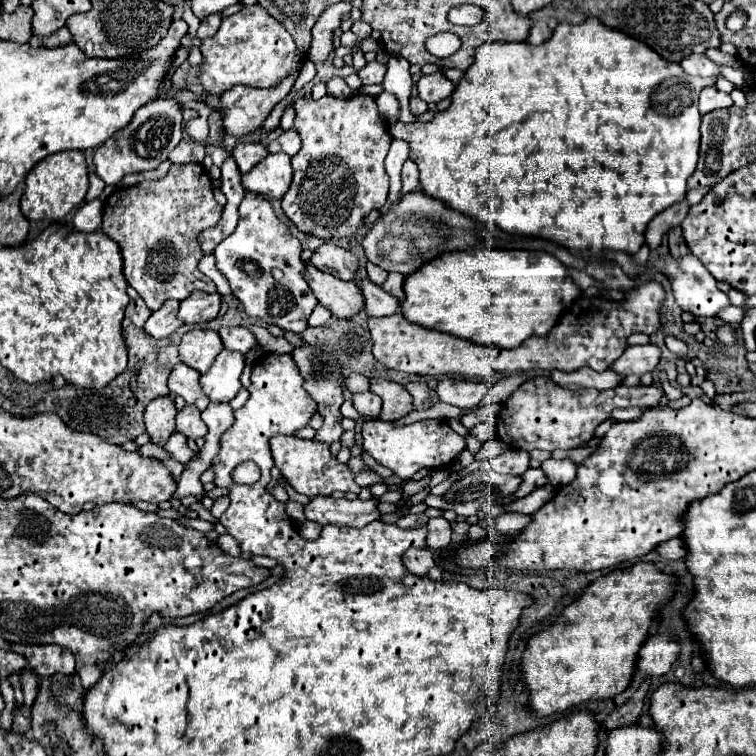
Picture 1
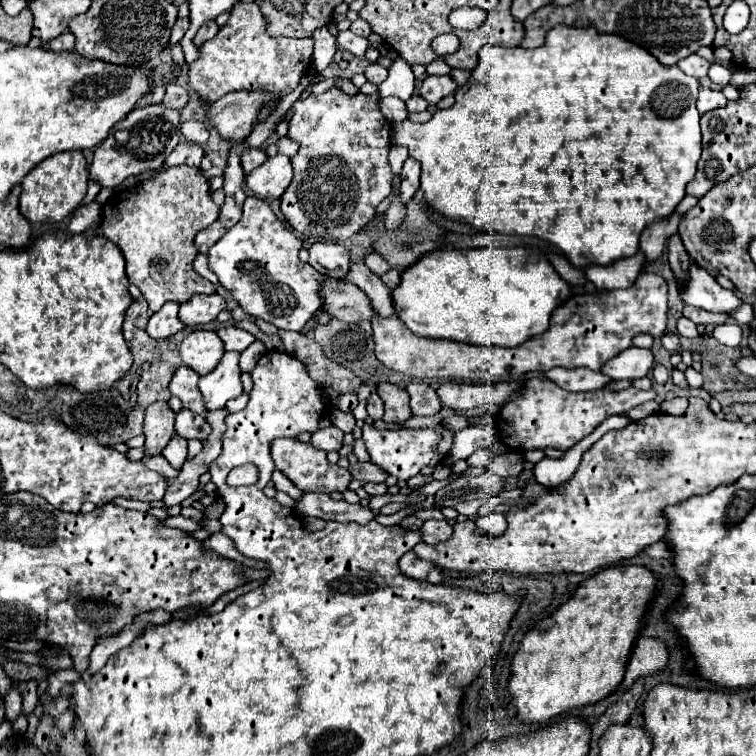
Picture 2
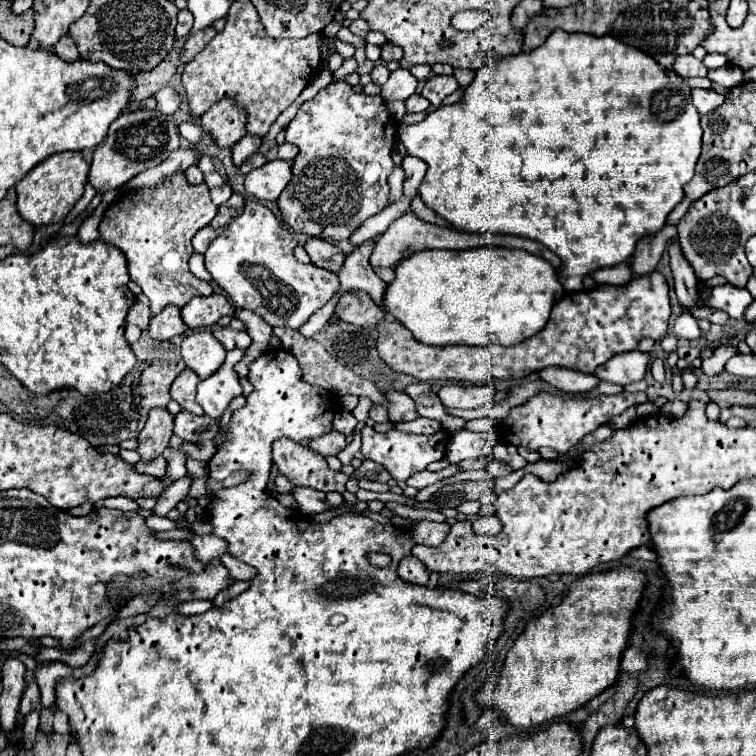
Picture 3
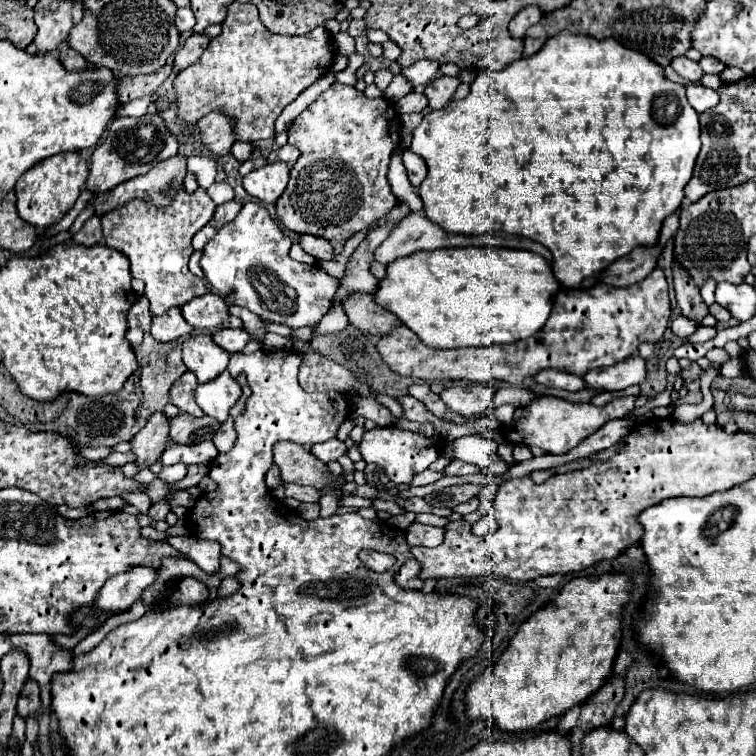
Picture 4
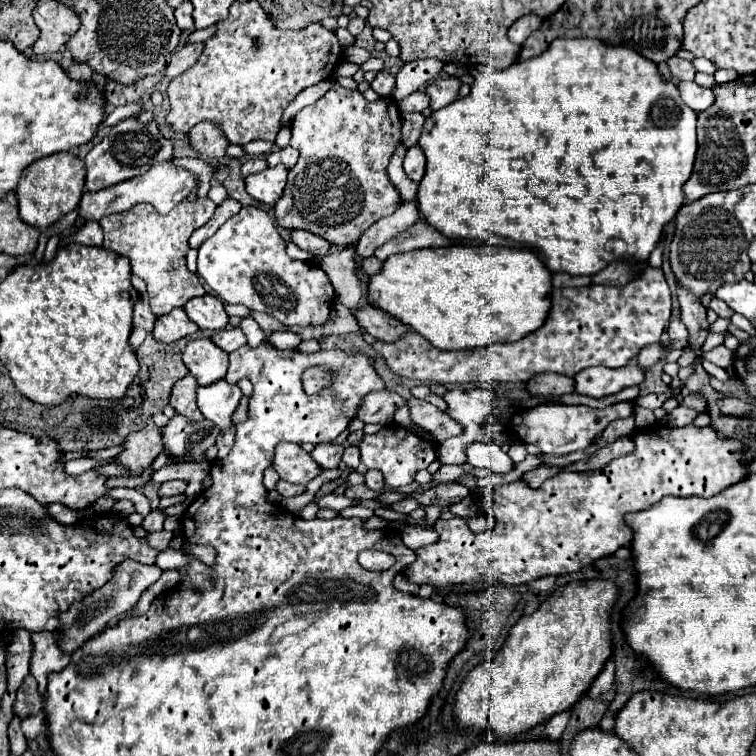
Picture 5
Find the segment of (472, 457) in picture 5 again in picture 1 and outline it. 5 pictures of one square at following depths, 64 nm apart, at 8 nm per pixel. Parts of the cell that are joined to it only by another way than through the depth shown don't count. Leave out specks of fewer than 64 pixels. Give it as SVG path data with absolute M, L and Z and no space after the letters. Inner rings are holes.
M476 424L476 428L472 430L472 434L480 440L480 442L488 442L490 438L494 438L494 426L492 424Z

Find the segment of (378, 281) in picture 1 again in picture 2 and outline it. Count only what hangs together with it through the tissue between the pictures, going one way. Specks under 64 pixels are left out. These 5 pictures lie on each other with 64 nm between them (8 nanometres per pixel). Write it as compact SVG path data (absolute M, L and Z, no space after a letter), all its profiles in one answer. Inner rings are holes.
M368 254L366 260L364 260L364 264L376 276L382 276L382 274L386 274L390 270L390 266L386 266L386 262L382 262L382 258L378 258L378 254Z

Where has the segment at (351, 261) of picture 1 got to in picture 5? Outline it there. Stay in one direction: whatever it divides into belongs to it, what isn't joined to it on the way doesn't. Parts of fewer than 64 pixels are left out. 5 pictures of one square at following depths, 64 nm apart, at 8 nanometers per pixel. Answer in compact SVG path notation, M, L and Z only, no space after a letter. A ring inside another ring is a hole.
M292 230L292 242L298 246L298 248L302 248L302 250L306 250L306 252L310 252L310 254L314 254L314 256L326 256L328 254L328 250L330 250L330 242L326 242L322 236L316 236L316 234L310 234L310 232L304 232L304 230Z

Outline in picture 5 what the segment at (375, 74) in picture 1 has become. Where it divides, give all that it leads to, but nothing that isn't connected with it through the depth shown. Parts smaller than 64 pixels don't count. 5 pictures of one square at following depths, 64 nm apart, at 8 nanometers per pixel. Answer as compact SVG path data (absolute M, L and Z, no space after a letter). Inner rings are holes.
M380 70L372 82L372 88L380 94L380 96L392 96L394 90L394 82L396 78L388 72L388 70Z

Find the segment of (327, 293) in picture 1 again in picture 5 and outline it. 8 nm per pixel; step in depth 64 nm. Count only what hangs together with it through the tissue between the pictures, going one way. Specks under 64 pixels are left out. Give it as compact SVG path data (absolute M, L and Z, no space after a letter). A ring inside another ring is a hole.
M372 304L360 306L360 308L354 312L354 316L356 316L358 326L360 326L366 334L374 336L376 340L394 342L394 340L398 340L398 338L408 330L408 328L402 326L402 322L398 322L394 316L386 314L384 310L380 310L380 308L372 306Z

